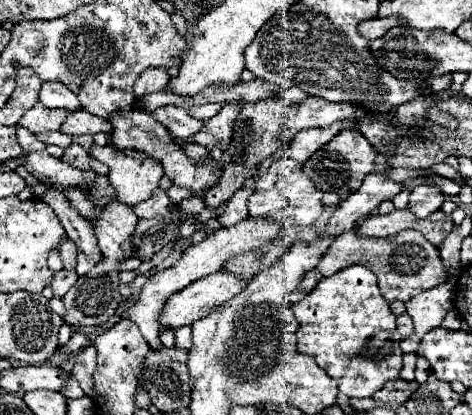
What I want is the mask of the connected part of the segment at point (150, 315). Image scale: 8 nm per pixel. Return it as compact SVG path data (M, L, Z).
M244 219L240 223L236 223L236 227L228 227L228 229L218 229L216 233L208 235L206 239L202 239L200 243L188 247L184 251L184 255L176 261L176 265L172 265L170 269L164 269L164 271L158 271L154 273L142 287L142 293L138 297L138 301L134 301L130 307L128 307L128 319L134 321L140 329L140 333L144 335L144 339L152 345L152 347L160 347L160 339L158 339L158 331L160 331L160 315L166 307L166 301L170 295L174 295L176 291L184 289L186 285L190 285L192 281L200 279L200 277L206 277L208 273L216 273L222 269L222 265L238 255L238 253L244 253L244 251L250 251L250 249L256 249L264 243L268 243L270 239L274 239L280 231L280 223L268 223L266 219Z

